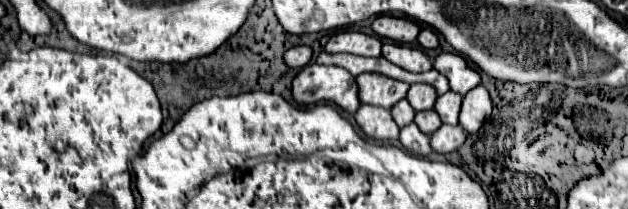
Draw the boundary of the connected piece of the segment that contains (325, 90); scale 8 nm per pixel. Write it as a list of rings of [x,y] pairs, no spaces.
[[[307,64],[293,80],[291,96],[299,106],[331,102],[341,110],[353,114],[361,102],[357,102],[357,84],[351,74],[337,66]]]

